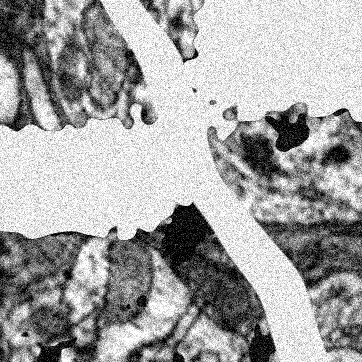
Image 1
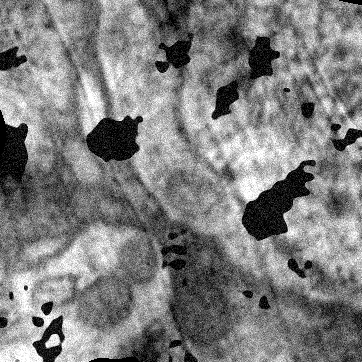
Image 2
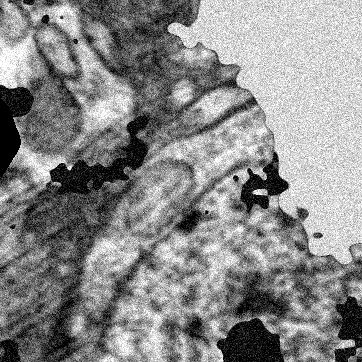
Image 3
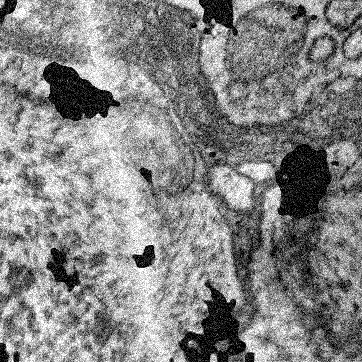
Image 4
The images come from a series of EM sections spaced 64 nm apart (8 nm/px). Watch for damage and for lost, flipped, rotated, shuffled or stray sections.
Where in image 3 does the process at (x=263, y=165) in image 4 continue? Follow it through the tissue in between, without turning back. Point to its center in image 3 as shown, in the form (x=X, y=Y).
(x=183, y=90)

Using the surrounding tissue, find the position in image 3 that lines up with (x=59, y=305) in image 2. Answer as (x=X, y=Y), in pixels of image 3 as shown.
(x=42, y=55)

